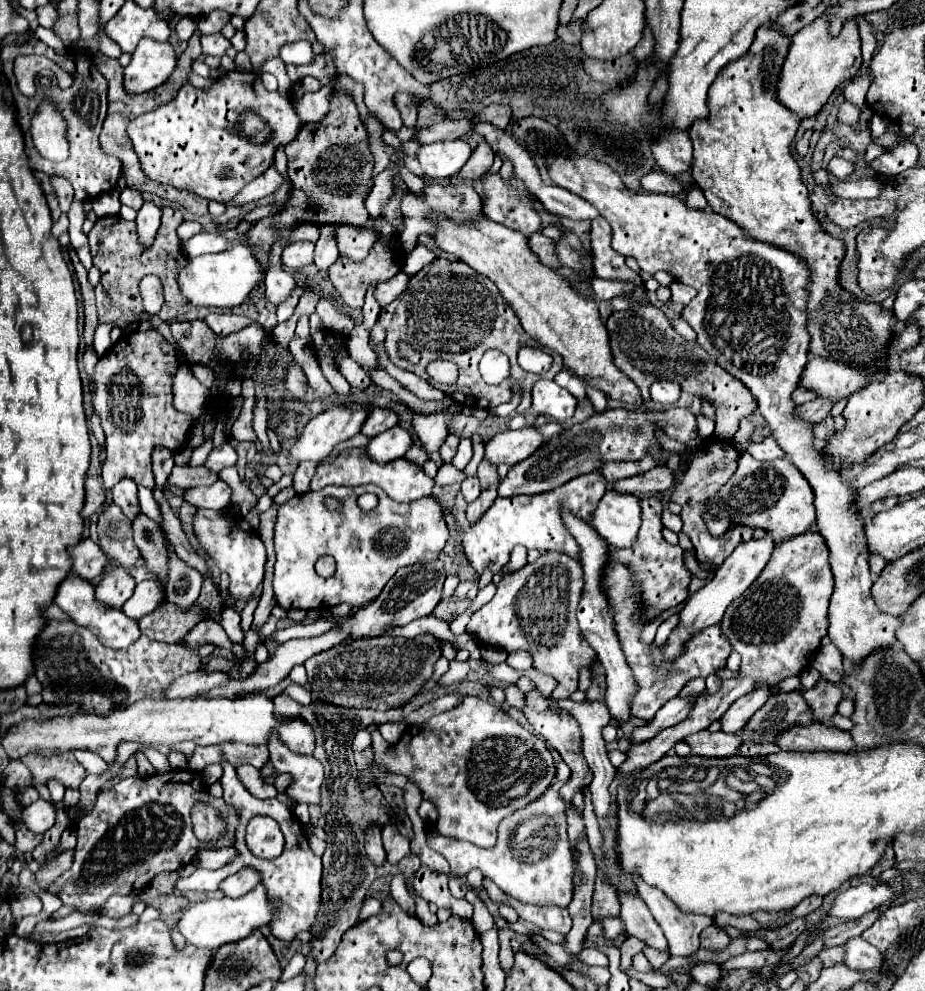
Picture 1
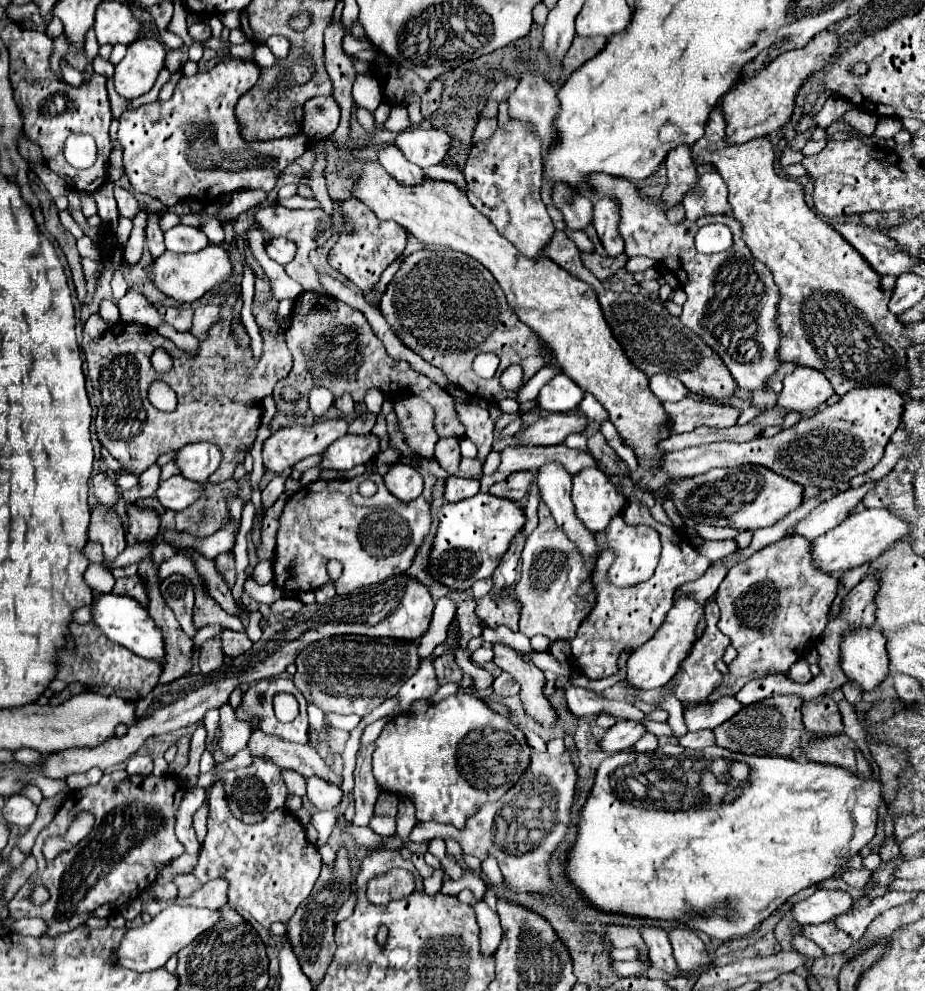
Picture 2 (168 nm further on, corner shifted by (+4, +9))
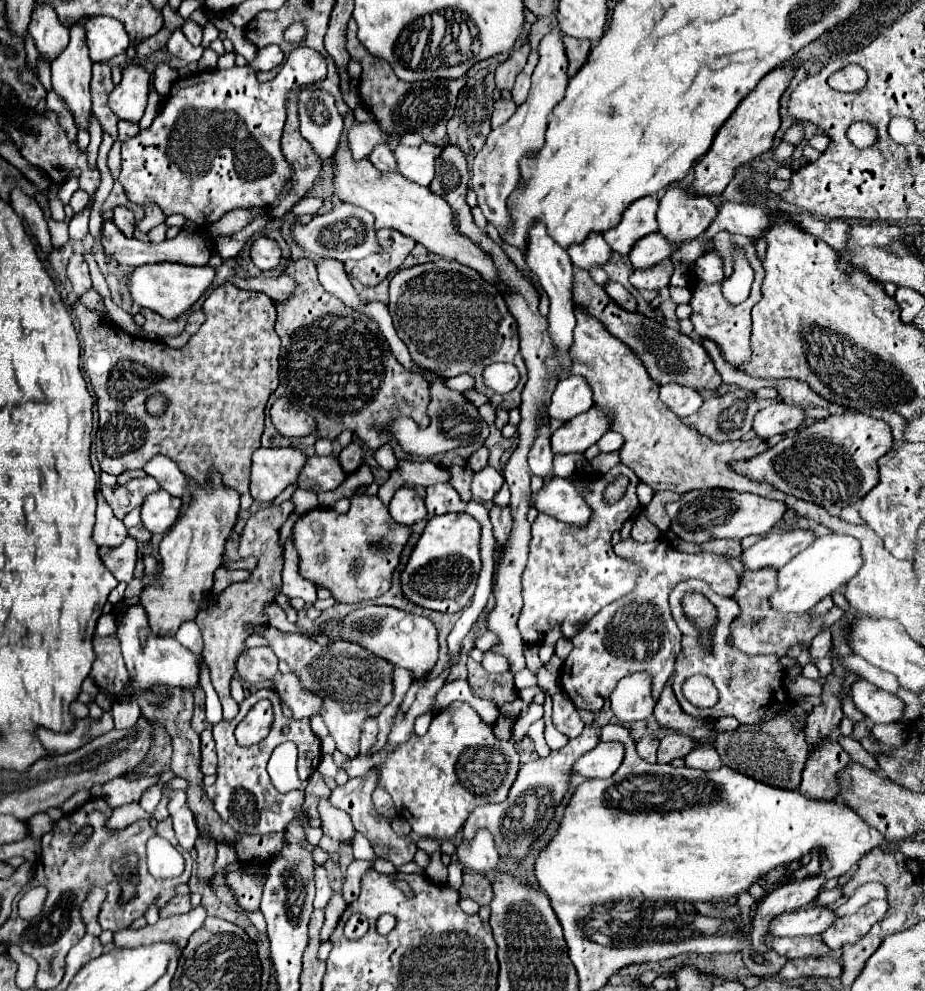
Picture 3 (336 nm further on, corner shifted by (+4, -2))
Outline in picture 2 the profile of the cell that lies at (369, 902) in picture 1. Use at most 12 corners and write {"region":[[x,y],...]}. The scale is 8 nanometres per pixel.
{"region":[[357,896],[341,906],[334,919],[335,924],[352,915]]}

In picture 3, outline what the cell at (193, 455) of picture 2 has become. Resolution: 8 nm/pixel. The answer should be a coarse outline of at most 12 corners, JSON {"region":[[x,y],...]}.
{"region":[[153,456],[145,468],[161,490],[183,496],[185,474],[167,456]]}

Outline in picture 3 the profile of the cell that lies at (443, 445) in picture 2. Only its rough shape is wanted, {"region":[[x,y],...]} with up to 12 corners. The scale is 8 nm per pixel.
{"region":[[449,468],[461,500],[471,500],[471,468]]}

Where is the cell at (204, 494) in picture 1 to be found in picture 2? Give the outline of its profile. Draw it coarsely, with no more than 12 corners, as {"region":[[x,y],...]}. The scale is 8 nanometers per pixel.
{"region":[[175,475],[159,483],[157,497],[183,511],[203,493],[203,483]]}

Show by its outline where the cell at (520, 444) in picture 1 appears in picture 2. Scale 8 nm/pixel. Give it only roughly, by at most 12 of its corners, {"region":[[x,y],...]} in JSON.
{"region":[[547,415],[513,437],[517,445],[557,445],[581,433],[577,415]]}

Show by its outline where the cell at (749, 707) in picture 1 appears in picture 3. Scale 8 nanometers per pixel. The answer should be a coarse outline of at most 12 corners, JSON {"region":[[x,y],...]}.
{"region":[[667,734],[657,750],[659,764],[671,764],[691,752],[691,738]]}

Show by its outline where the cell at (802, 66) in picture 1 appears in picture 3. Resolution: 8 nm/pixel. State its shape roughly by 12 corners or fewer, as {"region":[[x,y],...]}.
{"region":[[789,68],[771,70],[719,128],[689,192],[721,194],[779,130]]}

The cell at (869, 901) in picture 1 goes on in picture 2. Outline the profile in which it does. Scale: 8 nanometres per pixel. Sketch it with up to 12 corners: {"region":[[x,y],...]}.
{"region":[[819,889],[797,903],[797,923],[833,921],[853,905],[851,893]]}

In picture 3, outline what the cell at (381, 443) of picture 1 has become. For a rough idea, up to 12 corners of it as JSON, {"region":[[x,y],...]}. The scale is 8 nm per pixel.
{"region":[[309,456],[297,488],[335,490],[343,480],[337,458]]}

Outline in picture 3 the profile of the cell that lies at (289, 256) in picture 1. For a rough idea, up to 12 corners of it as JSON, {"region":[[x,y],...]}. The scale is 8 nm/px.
{"region":[[257,236],[249,256],[259,270],[279,266],[273,238]]}

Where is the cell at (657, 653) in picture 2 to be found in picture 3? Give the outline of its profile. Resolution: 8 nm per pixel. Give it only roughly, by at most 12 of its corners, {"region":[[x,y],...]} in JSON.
{"region":[[649,676],[621,680],[609,700],[623,724],[653,716]]}

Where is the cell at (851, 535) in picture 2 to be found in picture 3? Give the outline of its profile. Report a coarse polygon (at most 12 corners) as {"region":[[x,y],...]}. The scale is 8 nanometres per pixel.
{"region":[[817,538],[777,570],[769,604],[807,612],[861,568],[857,540]]}

